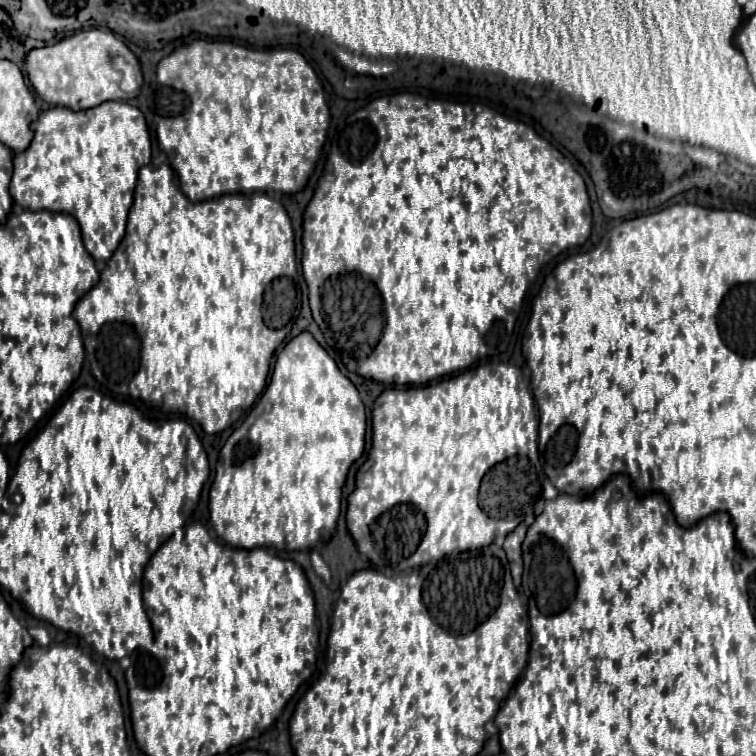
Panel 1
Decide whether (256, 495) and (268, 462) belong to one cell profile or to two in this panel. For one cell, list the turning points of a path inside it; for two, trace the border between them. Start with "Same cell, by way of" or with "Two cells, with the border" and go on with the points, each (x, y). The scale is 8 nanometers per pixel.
Same cell, by way of (257, 476)

